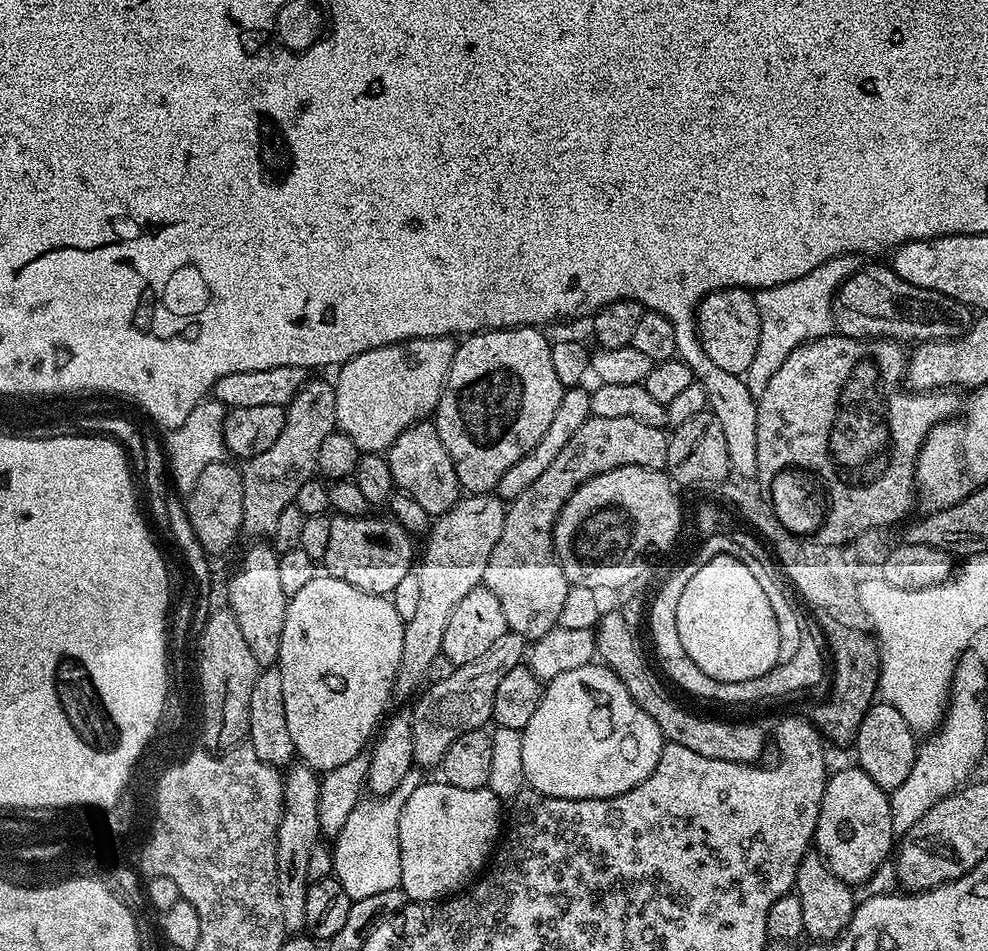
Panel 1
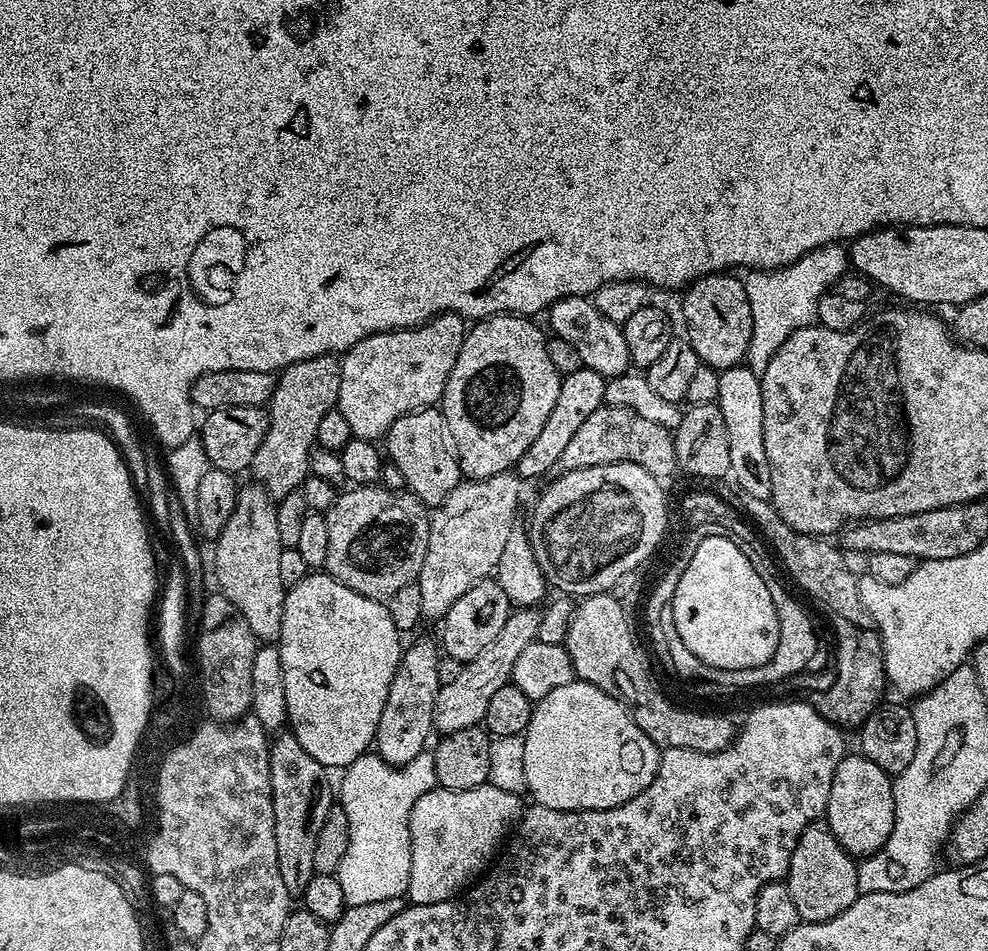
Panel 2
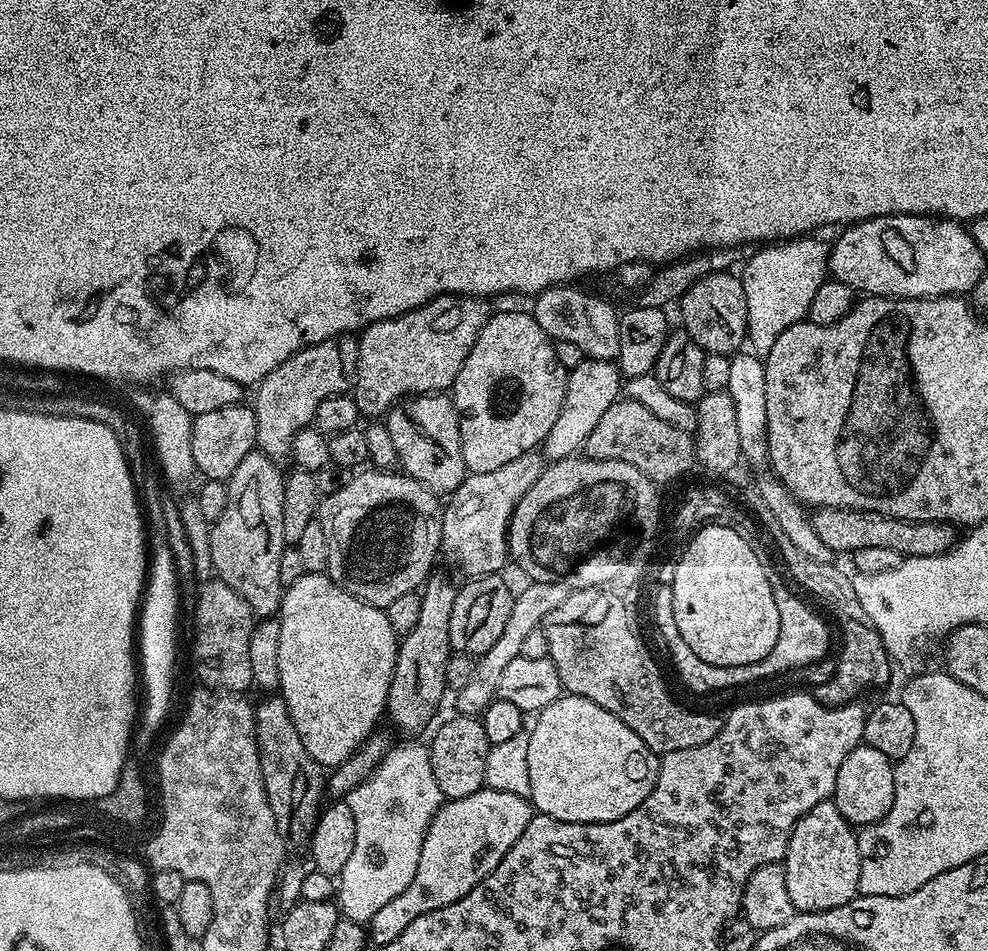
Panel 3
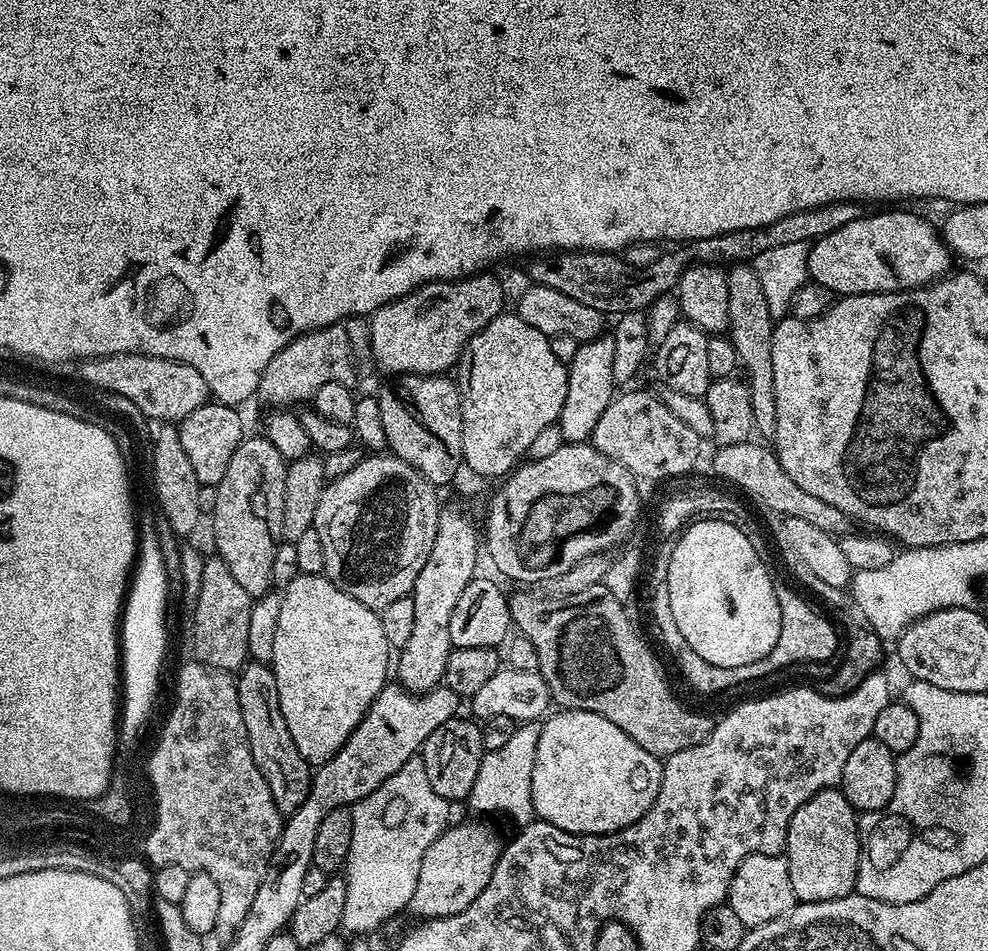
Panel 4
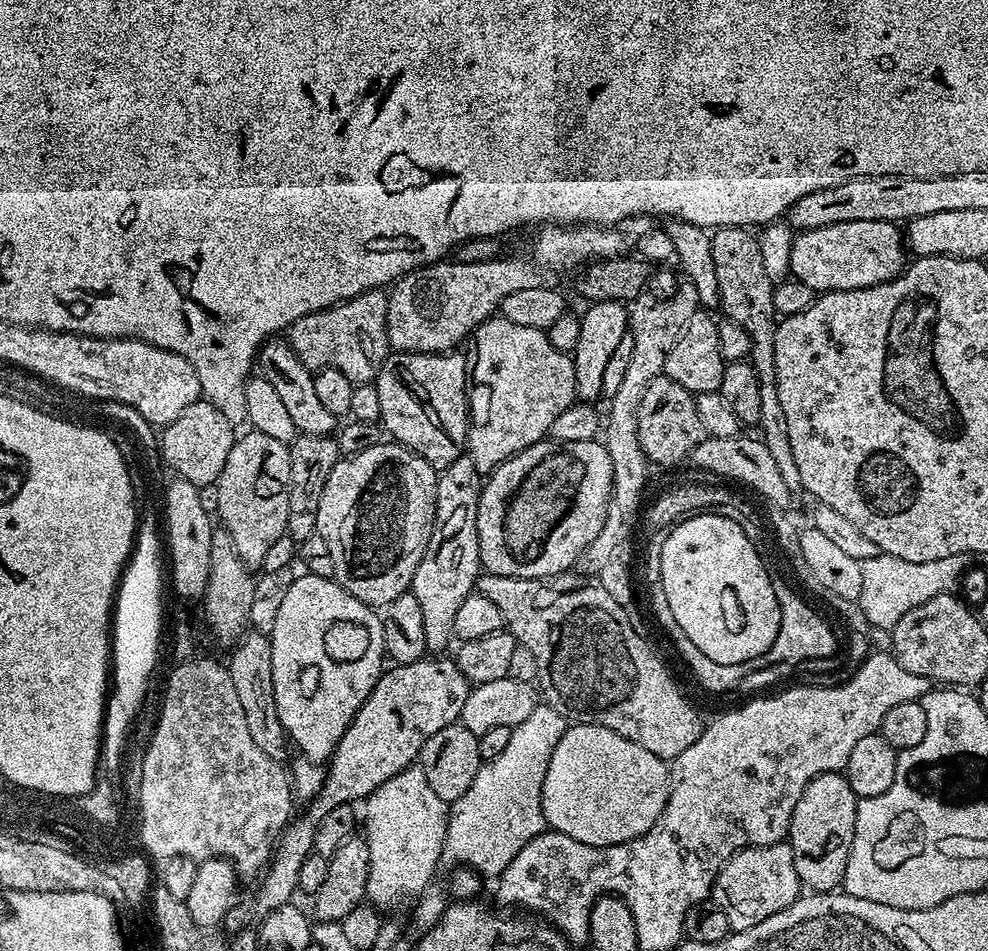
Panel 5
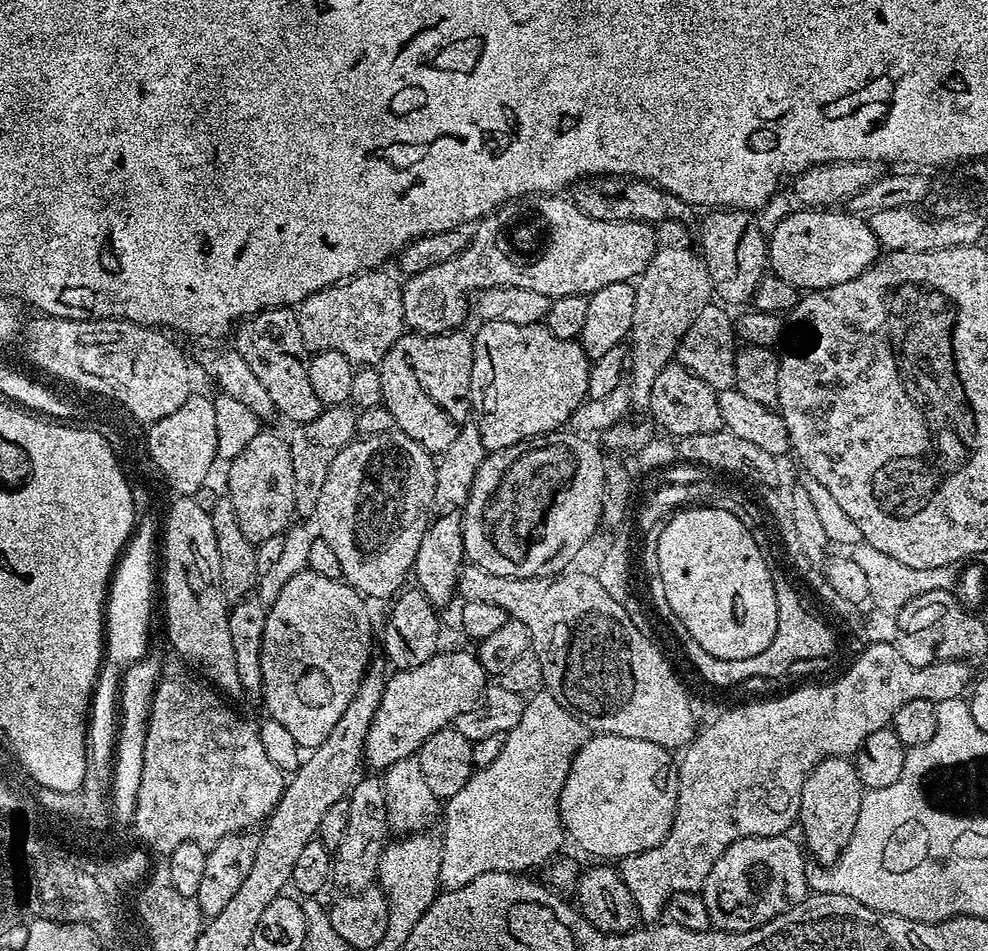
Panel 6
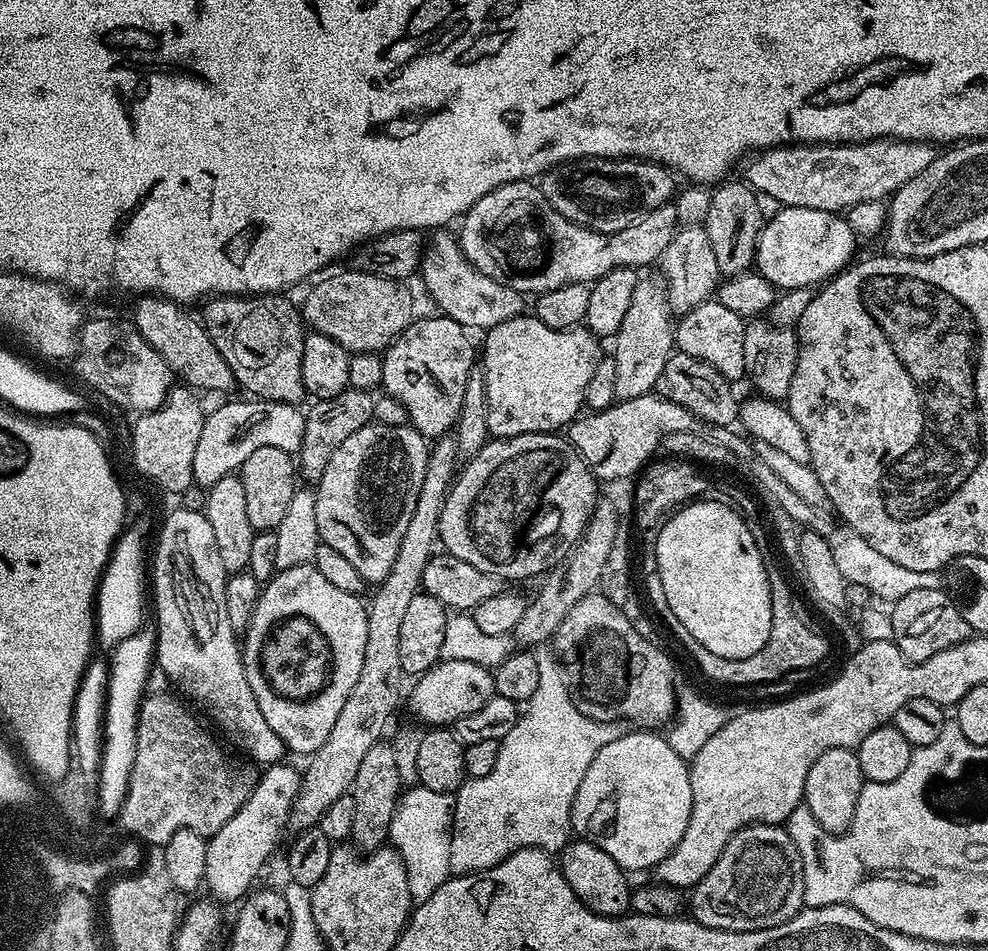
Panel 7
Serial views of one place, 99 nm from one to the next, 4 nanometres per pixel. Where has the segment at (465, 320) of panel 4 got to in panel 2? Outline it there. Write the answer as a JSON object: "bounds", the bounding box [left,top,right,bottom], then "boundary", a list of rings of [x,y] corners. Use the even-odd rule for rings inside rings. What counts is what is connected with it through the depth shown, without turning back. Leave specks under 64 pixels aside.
{"bounds":[336,312,466,441],"boundary":[[[443,312],[417,328],[399,328],[362,338],[343,353],[340,360],[340,389],[336,408],[346,418],[353,437],[379,441],[387,437],[390,426],[408,412],[439,405],[446,382],[466,331],[466,321],[457,312]]]}

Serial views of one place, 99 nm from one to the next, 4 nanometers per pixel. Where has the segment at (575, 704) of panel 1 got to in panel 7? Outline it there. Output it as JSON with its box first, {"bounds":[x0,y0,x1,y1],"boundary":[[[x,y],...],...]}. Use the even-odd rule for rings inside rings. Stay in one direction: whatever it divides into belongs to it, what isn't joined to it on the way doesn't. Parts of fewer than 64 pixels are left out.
{"bounds":[572,730,692,873],"boundary":[[[628,730],[622,738],[602,746],[598,758],[590,762],[590,770],[582,778],[572,803],[572,826],[577,837],[589,840],[594,846],[606,850],[618,862],[618,866],[629,873],[643,868],[655,869],[682,842],[692,809],[692,787],[690,786],[690,764],[668,745],[663,735],[652,730]]]}

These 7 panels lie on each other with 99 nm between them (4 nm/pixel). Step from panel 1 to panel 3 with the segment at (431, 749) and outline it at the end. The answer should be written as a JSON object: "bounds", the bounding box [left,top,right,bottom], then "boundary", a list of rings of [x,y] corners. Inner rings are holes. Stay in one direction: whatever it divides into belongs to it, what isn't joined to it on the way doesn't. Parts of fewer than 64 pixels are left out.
{"bounds":[455,580,570,717],"boundary":[[[537,580],[525,583],[525,585],[521,592],[515,593],[510,618],[506,621],[506,627],[503,628],[502,635],[498,637],[498,642],[494,642],[494,646],[490,646],[490,650],[486,650],[484,655],[475,661],[476,669],[472,675],[472,680],[466,682],[466,686],[462,686],[455,693],[455,711],[459,715],[479,717],[483,713],[484,707],[492,700],[497,699],[498,678],[502,678],[502,670],[506,670],[506,665],[509,662],[514,662],[514,658],[520,655],[522,641],[528,637],[529,631],[541,627],[546,614],[550,614],[550,610],[558,610],[558,606],[562,606],[562,602],[566,602],[570,591],[565,584],[558,582]]]}

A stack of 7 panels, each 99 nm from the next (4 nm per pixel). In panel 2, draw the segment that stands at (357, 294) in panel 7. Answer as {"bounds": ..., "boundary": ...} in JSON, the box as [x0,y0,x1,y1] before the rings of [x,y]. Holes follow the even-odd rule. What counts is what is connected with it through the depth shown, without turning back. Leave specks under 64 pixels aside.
{"bounds":[250,354,340,501],"boundary":[[[332,354],[294,362],[276,376],[276,388],[266,405],[268,429],[250,469],[273,501],[280,501],[307,481],[308,463],[317,447],[318,422],[322,422],[322,414],[336,408],[339,389],[340,360]]]}

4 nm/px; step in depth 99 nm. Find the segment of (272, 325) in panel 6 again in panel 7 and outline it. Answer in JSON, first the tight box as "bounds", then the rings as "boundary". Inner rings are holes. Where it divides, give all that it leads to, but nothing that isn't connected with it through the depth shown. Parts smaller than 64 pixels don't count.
{"bounds":[203,294,306,404],"boundary":[[[284,294],[219,295],[203,305],[204,329],[210,334],[210,342],[218,346],[218,354],[226,358],[237,385],[270,404],[296,404],[306,398],[302,382],[302,346],[306,335],[303,315],[297,303],[295,306],[288,298]]]}

